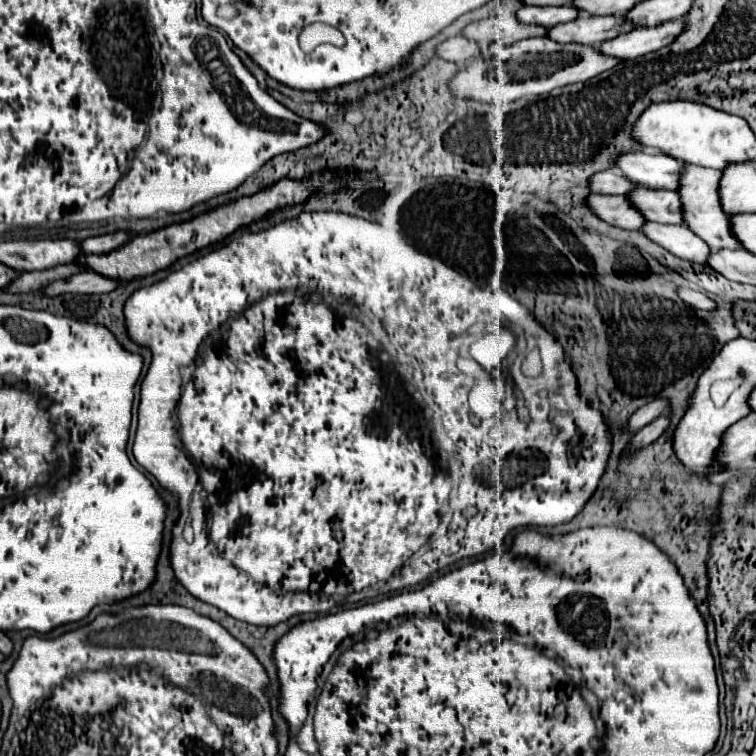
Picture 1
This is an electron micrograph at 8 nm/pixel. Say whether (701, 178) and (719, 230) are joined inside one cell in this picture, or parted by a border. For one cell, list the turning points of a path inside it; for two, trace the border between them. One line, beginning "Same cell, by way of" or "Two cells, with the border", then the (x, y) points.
Same cell, by way of (706, 204)

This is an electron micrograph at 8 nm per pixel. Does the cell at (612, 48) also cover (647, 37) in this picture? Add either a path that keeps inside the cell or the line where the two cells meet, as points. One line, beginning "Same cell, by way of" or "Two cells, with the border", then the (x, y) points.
Same cell, by way of (630, 44)

